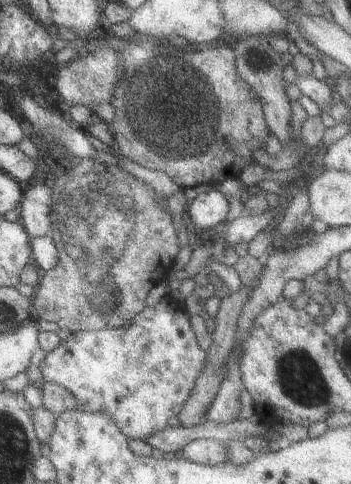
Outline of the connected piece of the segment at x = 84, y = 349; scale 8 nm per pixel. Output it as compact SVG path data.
M164 294L152 306L145 305L122 327L72 332L66 340L44 354L43 362L38 365L42 380L67 390L79 411L105 414L127 440L141 440L163 430L178 415L206 357L206 352L197 345L184 306L179 308L170 297Z

